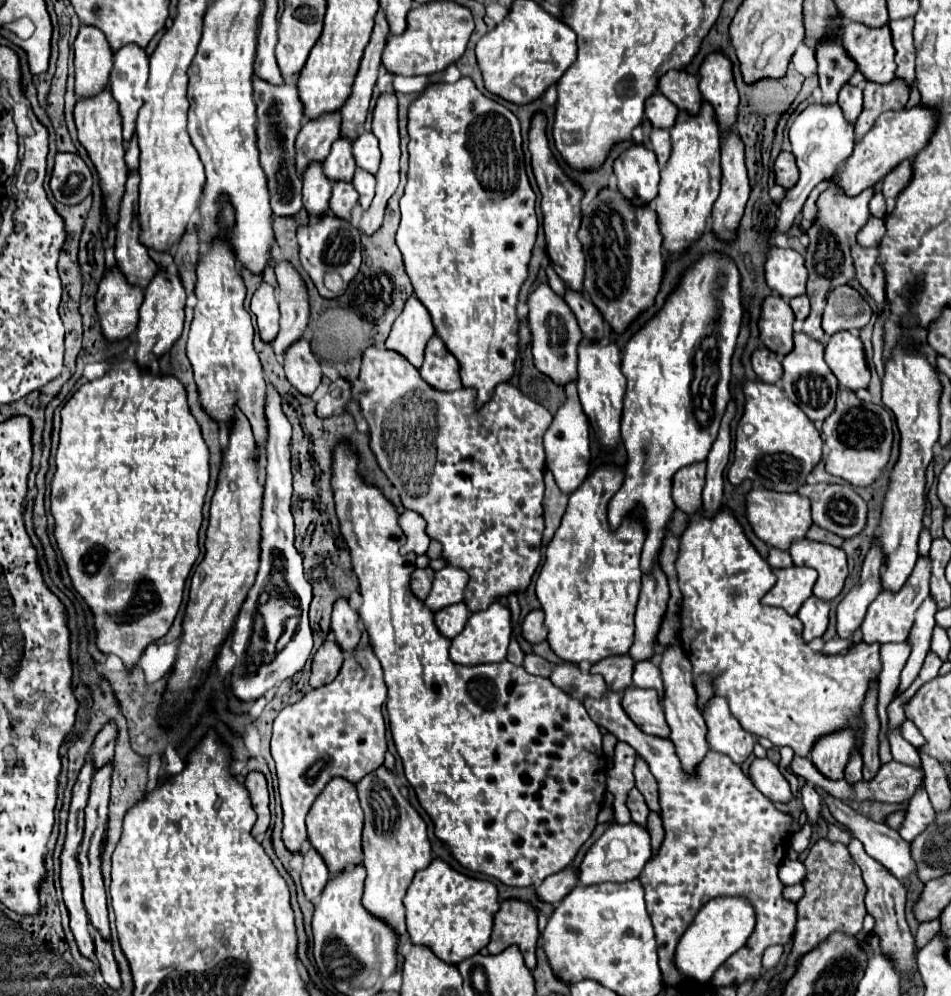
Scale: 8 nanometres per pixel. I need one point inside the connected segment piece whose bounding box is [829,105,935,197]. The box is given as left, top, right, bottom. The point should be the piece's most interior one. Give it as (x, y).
(898, 135)

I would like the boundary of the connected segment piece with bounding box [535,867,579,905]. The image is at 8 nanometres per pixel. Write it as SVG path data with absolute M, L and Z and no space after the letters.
M567 867L563 873L557 873L557 875L551 875L547 877L537 889L535 889L535 895L539 901L545 901L545 903L559 903L575 885L577 885L577 871L573 871L573 867Z

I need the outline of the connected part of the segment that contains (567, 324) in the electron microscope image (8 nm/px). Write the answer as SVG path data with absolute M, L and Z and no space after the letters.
M545 283L537 285L529 297L529 327L533 335L531 349L535 367L561 387L577 381L577 345L583 339L583 333L575 321L575 315L571 309L567 309L567 303L557 297Z

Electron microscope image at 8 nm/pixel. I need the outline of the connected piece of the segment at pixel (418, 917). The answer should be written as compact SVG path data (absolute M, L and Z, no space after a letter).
M435 859L427 869L415 873L403 899L411 941L431 949L435 957L449 965L477 955L491 939L493 915L499 909L497 897L493 883L461 875L441 859Z

